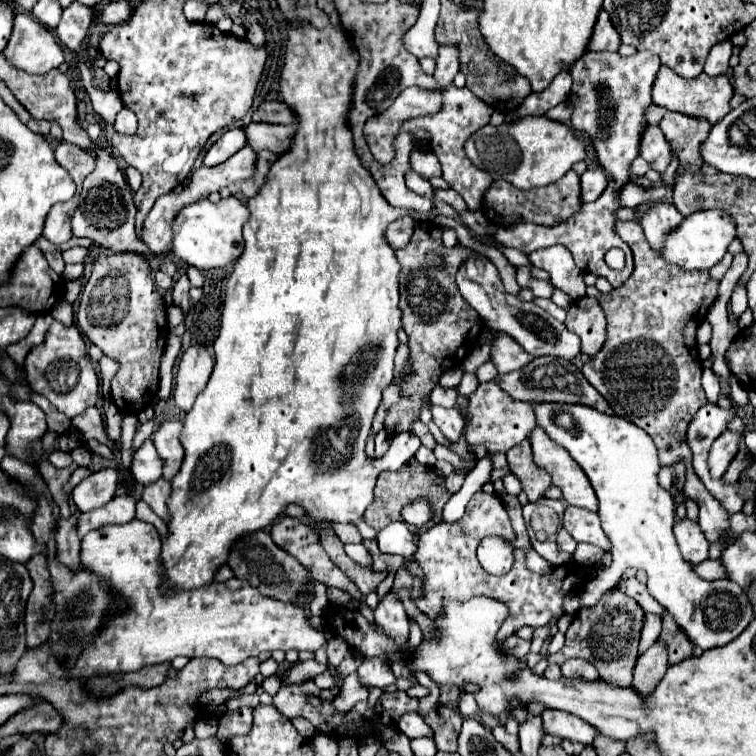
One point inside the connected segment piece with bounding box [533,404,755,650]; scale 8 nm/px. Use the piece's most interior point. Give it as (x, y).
(620, 460)

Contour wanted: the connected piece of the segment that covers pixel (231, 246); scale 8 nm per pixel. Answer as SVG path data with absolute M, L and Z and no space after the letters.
M229 196L219 200L217 204L209 202L207 198L193 202L181 210L177 220L173 222L173 246L169 256L173 260L185 260L189 266L199 270L213 270L225 268L235 262L243 252L243 236L241 228L249 220L249 208L243 206L237 198Z

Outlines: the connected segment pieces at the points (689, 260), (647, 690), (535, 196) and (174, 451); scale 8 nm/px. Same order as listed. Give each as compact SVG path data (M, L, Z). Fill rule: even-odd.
M701 210L683 220L683 224L667 236L661 256L667 262L673 262L685 270L709 270L715 266L727 252L729 244L737 238L735 220L723 210Z
M655 642L635 664L633 670L633 684L631 688L637 690L637 694L647 696L651 694L661 678L667 672L667 654L665 654L665 646L661 646L661 642Z
M569 170L569 174L565 174L561 180L533 190L517 190L507 180L495 180L483 200L483 214L495 226L509 226L519 222L557 226L579 210L581 210L581 178L573 170Z
M169 420L159 426L159 432L155 430L151 434L157 454L163 460L163 478L165 480L171 480L183 462L183 446L179 442L181 426L183 424L179 420Z

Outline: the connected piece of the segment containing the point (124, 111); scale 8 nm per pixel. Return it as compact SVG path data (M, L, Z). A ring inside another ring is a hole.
M121 108L121 112L117 114L117 120L115 120L115 130L119 134L135 134L137 130L137 116L129 110L129 108Z

